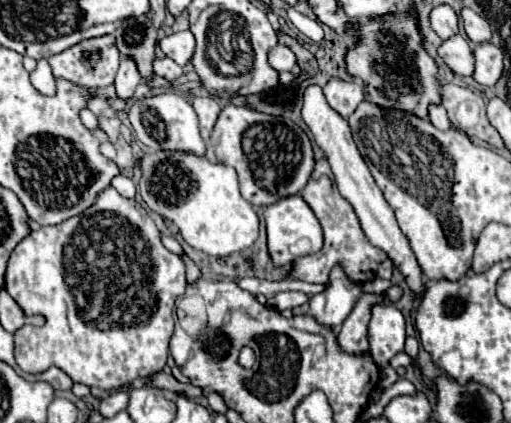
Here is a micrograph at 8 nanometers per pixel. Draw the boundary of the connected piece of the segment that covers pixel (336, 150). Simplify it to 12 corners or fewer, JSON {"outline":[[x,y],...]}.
{"outline":[[321,86],[301,116],[325,152],[367,240],[411,290],[425,290],[409,240]]}

